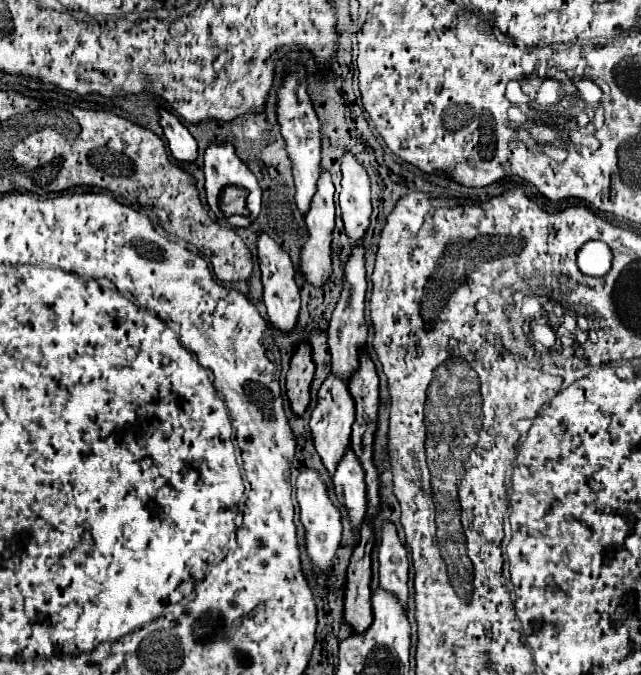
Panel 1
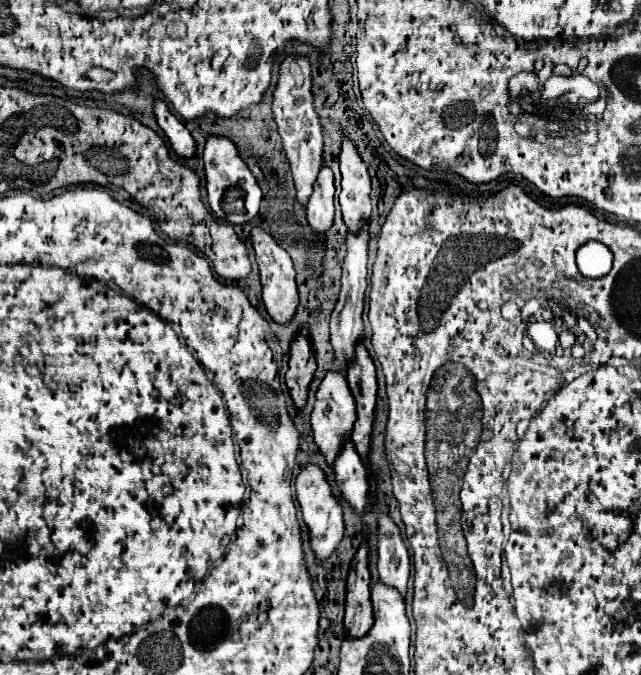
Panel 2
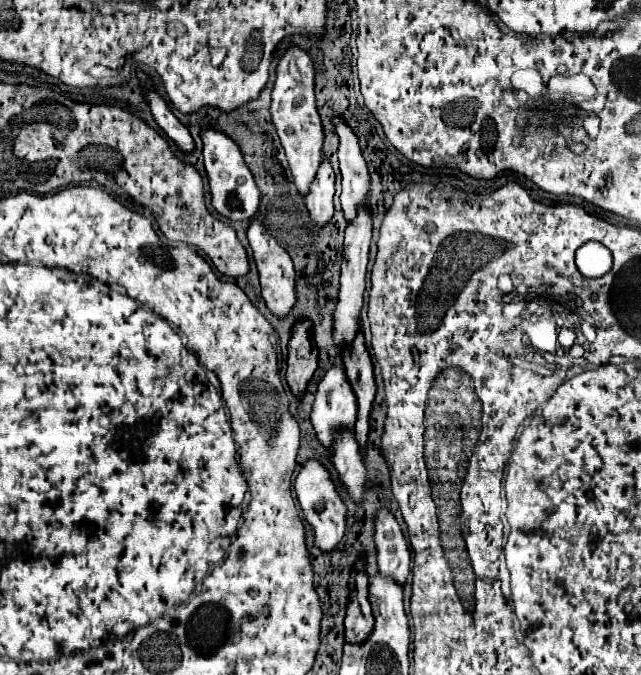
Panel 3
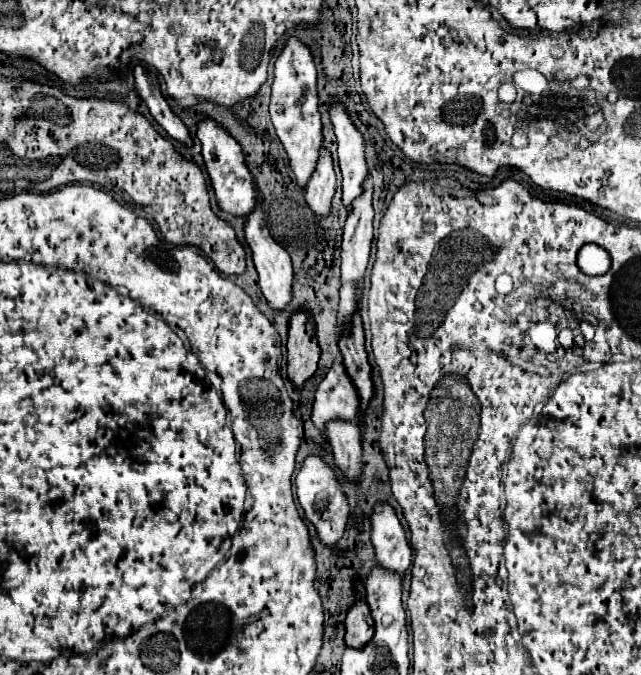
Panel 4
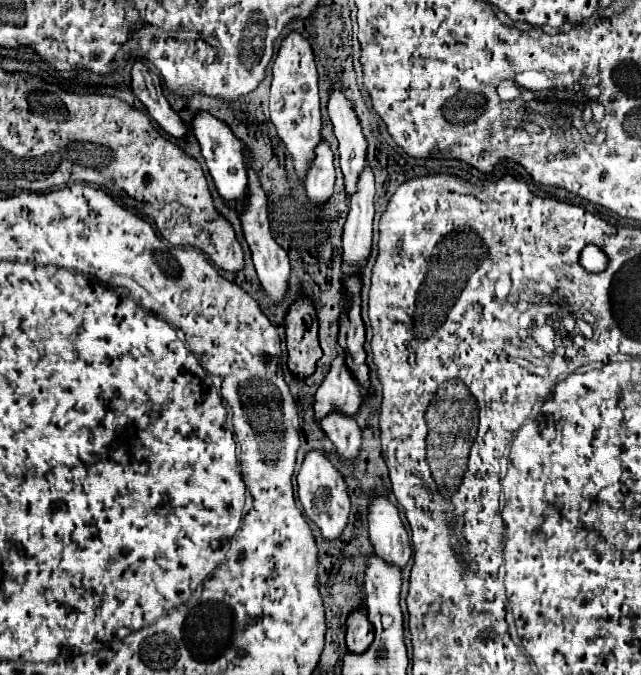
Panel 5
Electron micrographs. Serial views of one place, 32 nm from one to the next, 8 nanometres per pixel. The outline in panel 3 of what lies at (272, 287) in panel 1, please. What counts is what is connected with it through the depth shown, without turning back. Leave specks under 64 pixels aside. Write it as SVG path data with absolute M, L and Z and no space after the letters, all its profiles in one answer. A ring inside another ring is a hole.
M252 220L250 228L248 228L248 240L250 240L250 246L254 250L254 262L256 262L258 272L260 272L262 298L274 316L284 318L284 316L288 316L288 312L296 304L296 290L294 290L294 276L296 274L294 274L292 260L290 260L288 252L284 248L280 248L280 244L274 238L270 238L266 228L258 220Z

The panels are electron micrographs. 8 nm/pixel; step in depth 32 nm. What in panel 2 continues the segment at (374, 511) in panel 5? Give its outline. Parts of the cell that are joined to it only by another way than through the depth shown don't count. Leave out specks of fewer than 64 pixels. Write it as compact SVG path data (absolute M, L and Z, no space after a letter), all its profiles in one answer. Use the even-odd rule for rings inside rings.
M380 516L378 526L378 572L382 584L396 588L406 596L406 582L410 576L410 556L400 536L398 526L390 516Z

